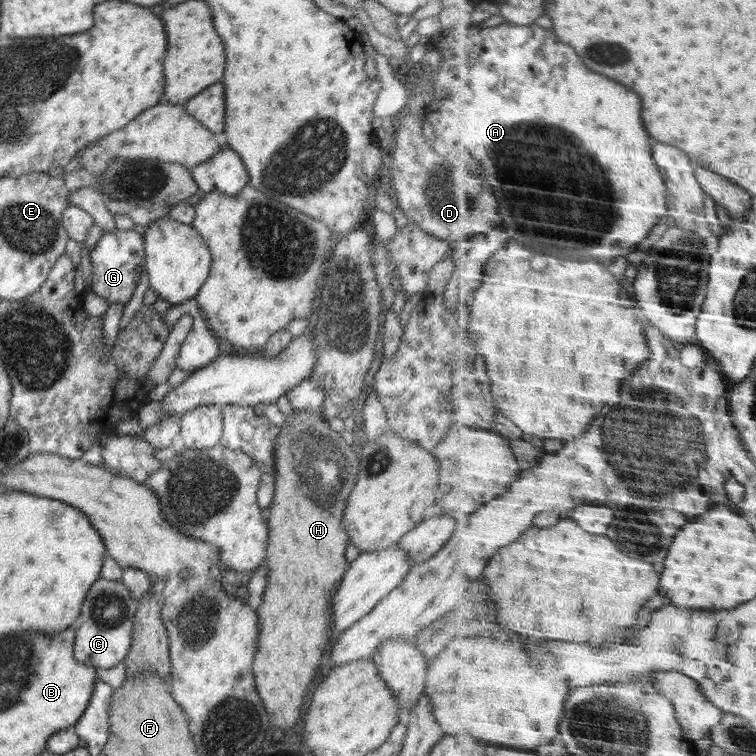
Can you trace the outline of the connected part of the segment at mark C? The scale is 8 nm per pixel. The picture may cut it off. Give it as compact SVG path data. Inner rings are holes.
M101 576L90 587L83 600L80 618L76 625L74 658L95 668L112 668L122 663L130 652L136 600L129 598L130 590L122 580L106 580Z

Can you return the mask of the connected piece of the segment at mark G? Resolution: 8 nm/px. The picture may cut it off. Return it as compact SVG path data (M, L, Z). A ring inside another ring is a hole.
M140 228L132 230L114 229L103 233L89 250L92 264L92 282L89 289L105 298L108 303L127 303L136 288L136 280L145 268L145 236Z

